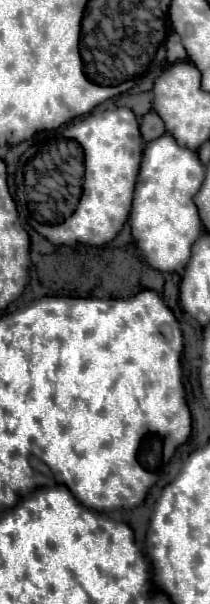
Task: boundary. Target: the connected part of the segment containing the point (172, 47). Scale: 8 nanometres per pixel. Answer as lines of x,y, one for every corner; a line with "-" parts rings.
176,33
168,35
168,43
166,43
166,59
168,63
176,63
178,59
186,59
186,51
182,47
182,41

